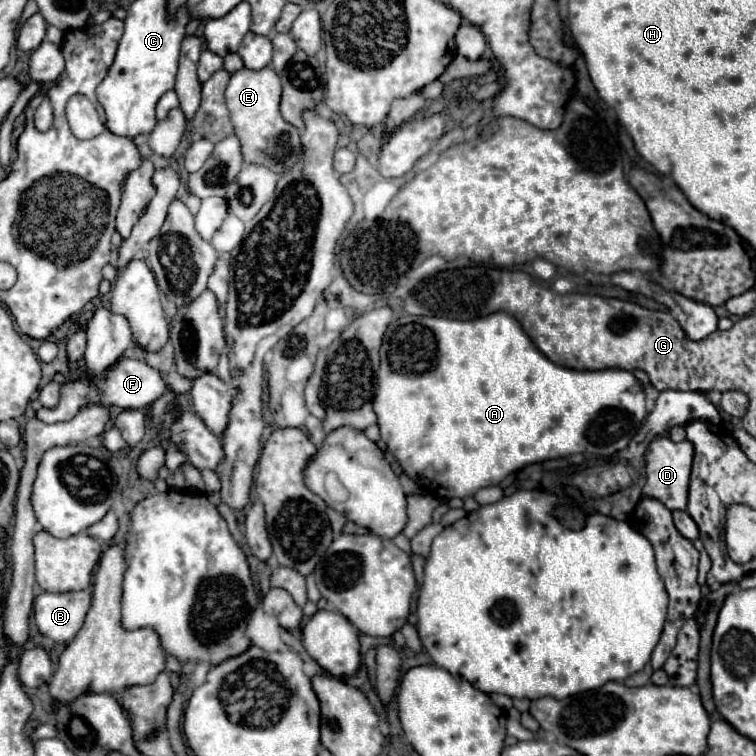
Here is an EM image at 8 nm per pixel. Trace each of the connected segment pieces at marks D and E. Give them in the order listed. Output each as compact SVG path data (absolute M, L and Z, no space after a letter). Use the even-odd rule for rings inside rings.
M657 437L649 443L645 451L645 471L647 483L641 491L641 497L651 497L661 501L667 509L685 509L689 493L689 473L693 461L693 445L689 441L673 443L669 437Z
M243 67L231 75L225 99L227 99L227 109L231 111L231 123L235 127L235 135L241 139L243 159L247 163L261 163L277 175L281 175L283 169L291 167L295 157L299 155L301 141L299 141L299 129L287 123L279 113L279 99L281 99L279 75L271 67L263 67L259 71Z

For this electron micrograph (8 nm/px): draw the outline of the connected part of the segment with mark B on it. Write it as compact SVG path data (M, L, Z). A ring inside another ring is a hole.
M91 589L69 593L41 593L35 597L35 623L39 633L57 643L71 641L91 607Z

